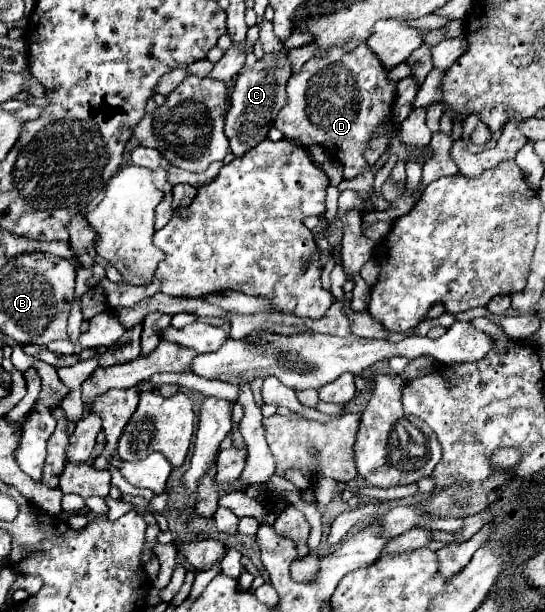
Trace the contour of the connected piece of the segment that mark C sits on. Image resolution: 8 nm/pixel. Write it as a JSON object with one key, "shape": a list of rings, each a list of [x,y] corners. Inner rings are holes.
{"shape":[[[265,54],[257,64],[249,70],[245,68],[235,78],[235,90],[231,94],[231,108],[225,114],[225,136],[229,138],[231,152],[241,156],[255,148],[261,140],[265,140],[269,128],[277,112],[285,106],[285,84],[291,76],[291,68],[287,64],[287,56],[283,54]]]}

